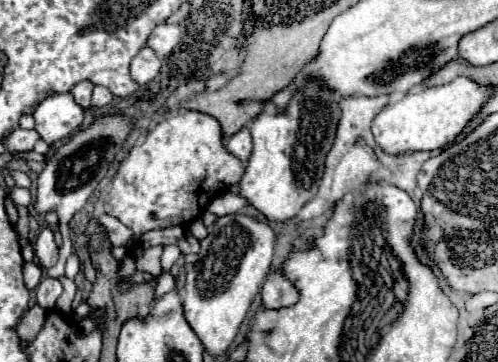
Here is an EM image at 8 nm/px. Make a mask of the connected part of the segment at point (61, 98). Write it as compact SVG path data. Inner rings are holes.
M54 93L36 107L34 119L38 135L52 145L66 139L80 127L84 111L74 103L70 93Z

